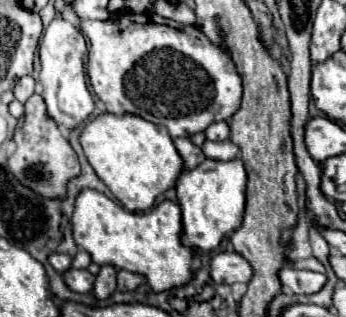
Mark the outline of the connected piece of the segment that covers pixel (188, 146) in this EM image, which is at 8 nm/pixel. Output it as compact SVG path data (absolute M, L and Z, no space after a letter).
M175 138L175 148L179 150L179 154L181 154L187 170L199 166L199 164L205 160L201 148L195 146L195 144L191 142L191 138Z

